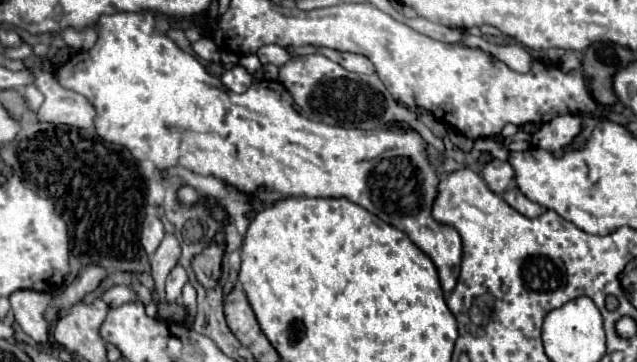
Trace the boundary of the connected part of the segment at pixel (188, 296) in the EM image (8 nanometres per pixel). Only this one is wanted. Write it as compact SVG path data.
M191 282L185 284L181 302L183 302L183 304L187 306L187 310L189 310L189 324L191 324L191 322L193 322L193 316L195 316L195 288L191 286Z

